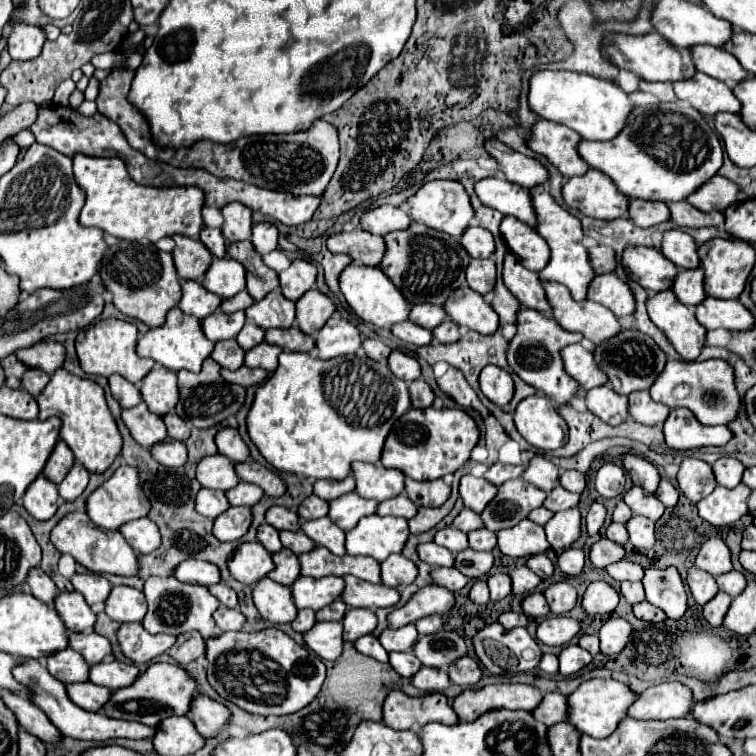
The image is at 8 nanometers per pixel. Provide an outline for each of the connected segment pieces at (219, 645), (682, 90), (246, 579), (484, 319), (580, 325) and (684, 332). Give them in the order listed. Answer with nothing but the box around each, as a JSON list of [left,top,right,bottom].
[[208,628,326,716],[674,72,742,118],[228,542,274,586],[444,286,498,334],[542,282,622,344],[646,290,706,360]]

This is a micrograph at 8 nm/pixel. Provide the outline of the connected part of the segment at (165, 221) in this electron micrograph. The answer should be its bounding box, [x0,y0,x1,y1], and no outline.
[74,156,204,242]

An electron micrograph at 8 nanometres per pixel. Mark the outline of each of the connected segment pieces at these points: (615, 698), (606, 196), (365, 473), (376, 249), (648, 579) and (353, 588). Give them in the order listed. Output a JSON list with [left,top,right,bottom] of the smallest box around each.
[[568,678,636,738],[564,170,630,220],[352,462,404,502],[328,230,384,266],[642,568,688,620],[342,576,400,608]]

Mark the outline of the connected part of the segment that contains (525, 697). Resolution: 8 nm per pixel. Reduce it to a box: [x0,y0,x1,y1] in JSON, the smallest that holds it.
[452,684,542,722]

